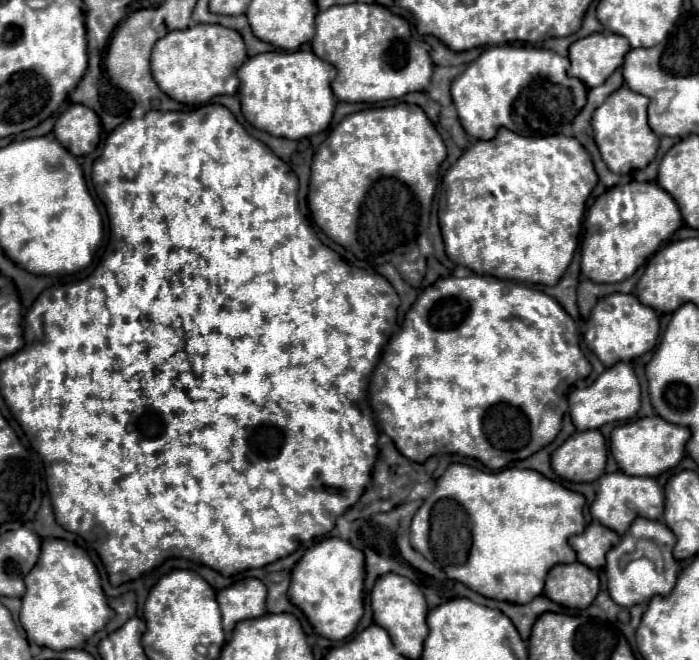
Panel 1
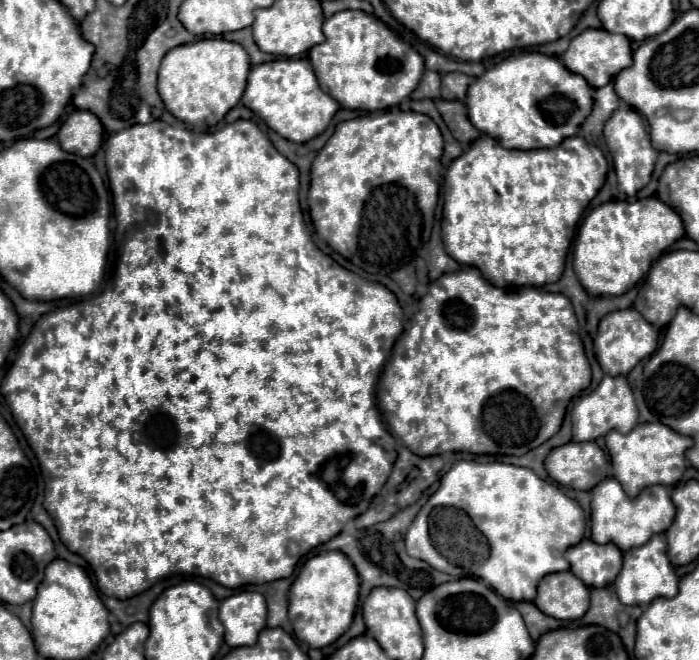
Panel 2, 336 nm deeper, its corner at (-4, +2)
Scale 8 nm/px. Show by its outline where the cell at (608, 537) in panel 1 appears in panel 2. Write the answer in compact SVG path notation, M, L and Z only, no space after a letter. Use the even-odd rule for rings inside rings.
M583 540L581 544L569 548L565 558L571 564L571 572L589 588L603 588L615 582L621 572L623 554L613 544L595 544L593 540Z

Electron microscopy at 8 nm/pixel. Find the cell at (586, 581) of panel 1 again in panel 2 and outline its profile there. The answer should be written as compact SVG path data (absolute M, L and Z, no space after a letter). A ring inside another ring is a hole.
M569 570L553 572L539 582L533 604L551 618L577 620L589 608L589 588Z

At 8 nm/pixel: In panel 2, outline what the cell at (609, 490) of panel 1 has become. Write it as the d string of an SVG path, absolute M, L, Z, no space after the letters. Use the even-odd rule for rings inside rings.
M605 478L591 490L591 540L597 544L615 544L621 552L645 544L651 536L663 534L673 522L675 508L669 500L669 488L653 486L645 488L641 496L631 500L615 478Z

